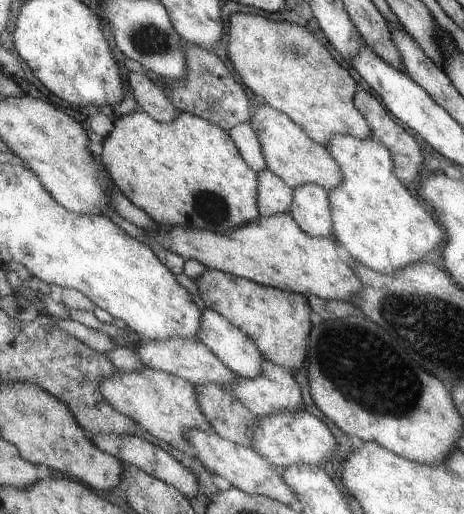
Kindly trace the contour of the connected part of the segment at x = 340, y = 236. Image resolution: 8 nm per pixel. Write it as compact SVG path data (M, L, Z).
M335 133L327 140L325 147L342 170L340 185L329 190L329 203L333 222L331 237L345 255L357 263L363 263L363 266L368 266L371 270L391 274L395 269L423 260L427 252L437 248L439 240L443 238L441 228L435 226L431 214L393 176L393 158L385 145L371 136L360 139L350 134Z

